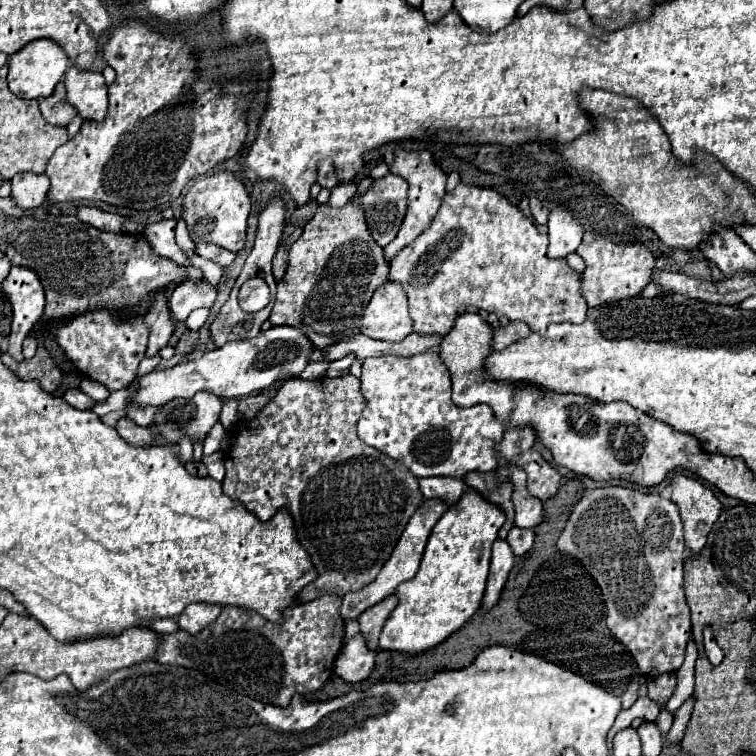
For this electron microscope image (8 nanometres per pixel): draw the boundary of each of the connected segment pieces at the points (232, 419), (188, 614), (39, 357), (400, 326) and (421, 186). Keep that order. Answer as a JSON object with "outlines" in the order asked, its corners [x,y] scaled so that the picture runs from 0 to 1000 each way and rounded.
{"outlines":[[[[306,529],[306,532],[298,532],[298,537],[295,537],[290,558],[298,563],[298,569],[303,569],[313,561],[313,534],[316,534],[313,529]]],[[[253,799],[242,807],[242,812],[237,812],[234,825],[239,833],[258,839],[276,828],[290,815],[290,810],[292,810],[290,799]]],[[[52,447],[52,463],[41,476],[20,479],[20,475],[8,466],[1,467],[1,476],[22,500],[46,503],[60,519],[70,519],[81,505],[81,489],[70,481],[54,447]]],[[[525,373],[499,378],[475,426],[475,439],[512,452],[530,452],[546,439],[538,413],[538,392]]],[[[525,196],[522,198],[522,212],[517,214],[515,225],[530,235],[538,238],[541,243],[541,254],[538,254],[538,280],[536,280],[536,291],[525,307],[525,312],[509,325],[509,341],[517,344],[530,328],[536,328],[544,317],[549,317],[554,312],[554,307],[560,307],[570,291],[575,288],[581,272],[583,272],[583,262],[589,257],[589,228],[578,220],[578,214],[573,212],[573,204],[567,198],[536,198],[536,196]]]]}

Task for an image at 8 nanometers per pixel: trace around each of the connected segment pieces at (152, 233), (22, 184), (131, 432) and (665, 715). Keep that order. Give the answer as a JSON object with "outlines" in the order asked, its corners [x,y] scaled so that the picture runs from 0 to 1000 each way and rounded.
{"outlines":[[[[213,291],[208,296],[197,296],[189,307],[189,312],[194,315],[194,320],[200,323],[200,328],[229,344],[234,352],[253,352],[253,344],[247,341],[247,336],[234,325],[231,320],[231,299],[234,299],[234,291]]],[[[28,228],[20,230],[15,238],[20,267],[30,275],[52,275],[60,267],[60,259],[65,254],[65,235],[62,230],[46,230],[46,228]]],[[[168,553],[157,556],[155,571],[173,590],[200,590],[200,587],[205,587],[205,574],[197,566],[187,566]]],[[[874,937],[874,944],[869,947],[866,958],[872,960],[874,971],[882,971],[882,968],[885,968],[885,963],[888,963],[888,958],[890,958],[890,944],[888,944],[888,942],[882,942],[880,937]]]]}

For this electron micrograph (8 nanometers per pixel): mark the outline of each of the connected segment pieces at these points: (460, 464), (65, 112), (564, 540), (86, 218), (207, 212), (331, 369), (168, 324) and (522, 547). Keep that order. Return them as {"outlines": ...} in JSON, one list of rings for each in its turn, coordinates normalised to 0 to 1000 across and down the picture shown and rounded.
{"outlines":[[[[575,463],[541,474],[504,471],[480,476],[478,521],[485,532],[475,558],[475,579],[533,611],[549,630],[612,632],[618,624],[649,624],[665,561],[644,534],[607,540],[597,532],[597,500]]],[[[78,108],[70,119],[67,127],[62,130],[52,130],[52,143],[54,143],[54,151],[57,156],[65,161],[65,164],[91,164],[99,153],[102,153],[102,146],[89,135],[89,127],[86,127],[86,111]]],[[[803,643],[803,646],[790,646],[782,651],[774,651],[774,656],[758,669],[758,677],[747,693],[747,701],[742,704],[739,714],[737,714],[737,725],[742,730],[750,730],[755,735],[761,735],[766,743],[771,743],[771,749],[779,754],[779,759],[790,767],[798,788],[800,788],[800,802],[803,802],[803,828],[811,836],[813,844],[819,844],[835,862],[835,868],[843,876],[843,884],[848,886],[848,892],[858,899],[874,894],[874,892],[888,892],[896,889],[898,881],[903,878],[903,868],[906,868],[906,854],[909,847],[914,841],[914,812],[911,812],[911,802],[906,796],[906,786],[903,786],[903,738],[906,738],[906,717],[903,717],[903,696],[901,696],[901,685],[898,685],[898,675],[893,669],[890,661],[882,661],[866,651],[851,653],[843,651],[837,646],[824,646],[824,643]]],[[[104,272],[102,288],[118,299],[131,302],[131,304],[142,304],[142,307],[160,307],[163,304],[163,286],[136,280],[123,272]]],[[[284,228],[276,233],[263,235],[242,267],[242,288],[247,291],[247,304],[258,323],[263,320],[282,320],[295,325],[298,331],[316,333],[324,323],[324,304],[327,304],[327,286],[332,278],[332,265],[319,243],[319,238],[303,228]]],[[[464,471],[451,474],[451,476],[443,476],[443,479],[435,479],[435,484],[433,484],[433,489],[430,489],[430,497],[433,497],[433,500],[446,500],[448,495],[459,492],[464,481],[467,481],[467,474],[464,474]]],[[[213,381],[205,386],[202,394],[202,405],[194,413],[194,426],[200,431],[200,444],[197,444],[197,458],[194,458],[194,468],[202,471],[208,468],[216,458],[221,458],[229,437],[231,437],[231,426],[224,415],[224,394],[221,394],[221,381]]],[[[676,698],[673,709],[671,709],[671,717],[673,722],[679,725],[681,735],[692,735],[702,722],[705,722],[705,701],[694,701],[694,698]]]]}

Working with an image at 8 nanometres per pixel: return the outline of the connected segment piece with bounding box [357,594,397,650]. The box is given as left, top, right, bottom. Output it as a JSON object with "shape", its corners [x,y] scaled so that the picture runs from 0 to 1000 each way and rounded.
{"shape":[[[517,786],[512,788],[507,796],[496,799],[493,804],[483,807],[472,820],[478,825],[478,836],[485,847],[485,854],[491,860],[499,860],[499,847],[501,847],[501,839],[504,839],[504,831],[507,831],[507,823],[512,820],[512,815],[517,812],[517,807],[525,802],[525,788]]]}

